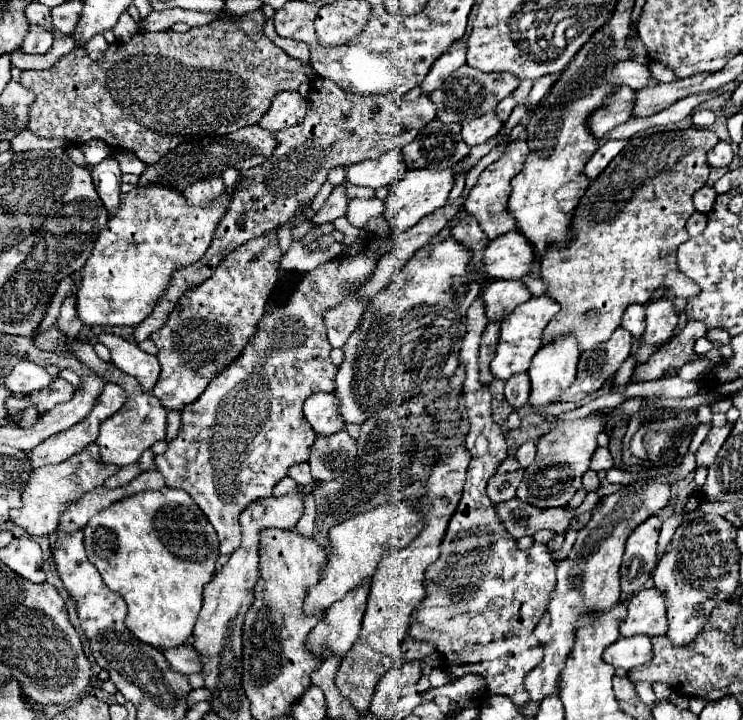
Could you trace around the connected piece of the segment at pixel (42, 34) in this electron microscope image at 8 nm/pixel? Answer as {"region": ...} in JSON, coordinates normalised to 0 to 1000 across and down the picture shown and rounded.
{"region":[[[43,33],[32,58],[30,58],[30,72],[35,75],[59,75],[67,69],[73,58],[73,44],[54,36],[54,33]]]}

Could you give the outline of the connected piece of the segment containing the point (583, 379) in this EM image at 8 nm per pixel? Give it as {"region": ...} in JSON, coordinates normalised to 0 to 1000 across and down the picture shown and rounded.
{"region":[[[832,453],[818,475],[813,475],[805,486],[791,486],[781,492],[778,503],[778,525],[759,544],[756,558],[781,558],[783,553],[799,547],[810,539],[810,533],[834,511],[834,506],[845,497],[851,478],[851,464]]]}

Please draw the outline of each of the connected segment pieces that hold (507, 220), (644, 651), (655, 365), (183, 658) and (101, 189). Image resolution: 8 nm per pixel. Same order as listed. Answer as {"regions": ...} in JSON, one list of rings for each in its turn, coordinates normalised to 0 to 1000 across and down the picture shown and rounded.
{"regions":[[[[689,194],[681,206],[681,211],[668,222],[662,225],[657,233],[651,233],[651,239],[646,242],[643,253],[638,256],[638,261],[633,264],[627,281],[624,281],[624,289],[633,300],[638,300],[646,311],[646,317],[651,319],[651,325],[662,333],[673,325],[681,325],[686,319],[694,319],[694,303],[692,297],[686,294],[684,289],[684,269],[686,269],[686,250],[689,244],[694,244],[700,239],[700,231],[705,228],[705,219],[711,214],[711,200],[705,194]]],[[[859,881],[856,886],[832,886],[818,903],[813,903],[813,919],[824,922],[826,928],[851,931],[878,917],[878,894],[875,886]]],[[[926,444],[921,458],[902,469],[891,483],[886,483],[872,503],[867,506],[856,506],[853,517],[851,517],[851,531],[872,531],[872,528],[886,528],[891,525],[899,514],[915,514],[923,503],[942,497],[934,489],[934,475],[939,469],[945,469],[953,461],[953,456],[939,447],[939,444]]],[[[245,894],[237,900],[226,900],[218,903],[223,919],[229,922],[231,931],[242,933],[242,936],[258,936],[258,933],[269,933],[269,917],[264,914],[264,903],[256,894]]],[[[145,217],[135,228],[124,233],[124,247],[132,272],[137,275],[140,286],[145,294],[159,294],[164,283],[164,267],[162,267],[162,253],[164,253],[164,239],[159,225]]]]}

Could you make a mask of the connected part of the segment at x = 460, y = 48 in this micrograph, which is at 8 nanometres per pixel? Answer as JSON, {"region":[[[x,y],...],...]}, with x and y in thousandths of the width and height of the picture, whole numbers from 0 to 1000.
{"region":[[[619,53],[619,56],[608,58],[608,64],[606,64],[592,81],[587,81],[587,86],[584,86],[581,94],[579,94],[579,100],[573,103],[573,108],[571,108],[571,114],[568,114],[571,131],[579,131],[581,125],[587,125],[587,119],[595,119],[595,114],[598,114],[614,94],[619,94],[622,89],[627,89],[627,72],[630,72],[627,53]]]}

